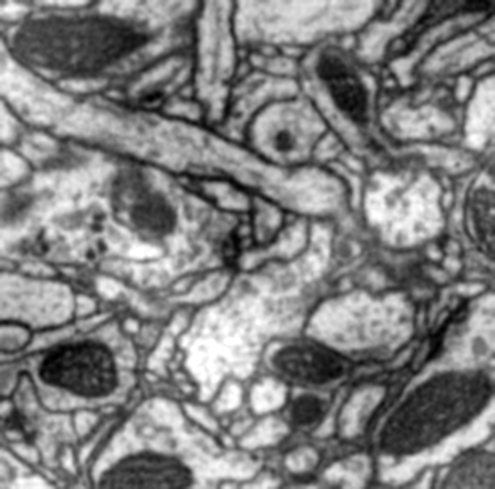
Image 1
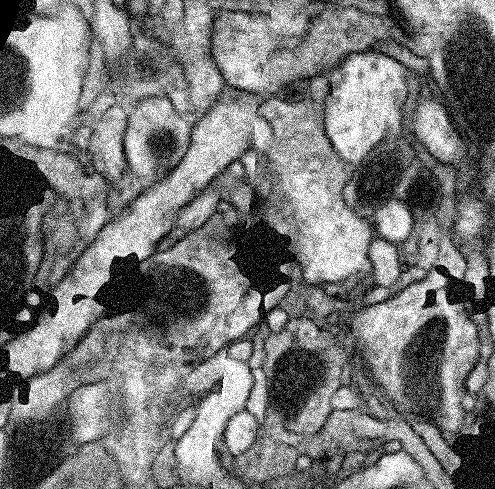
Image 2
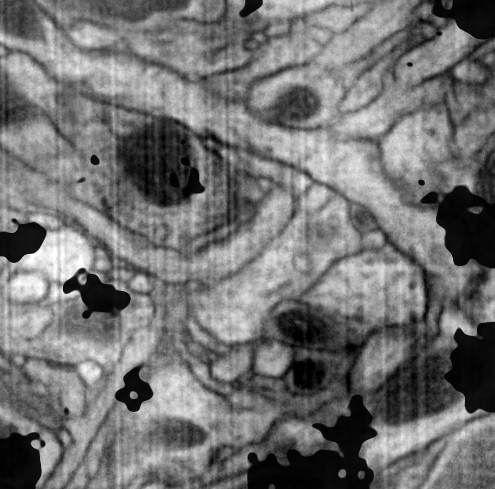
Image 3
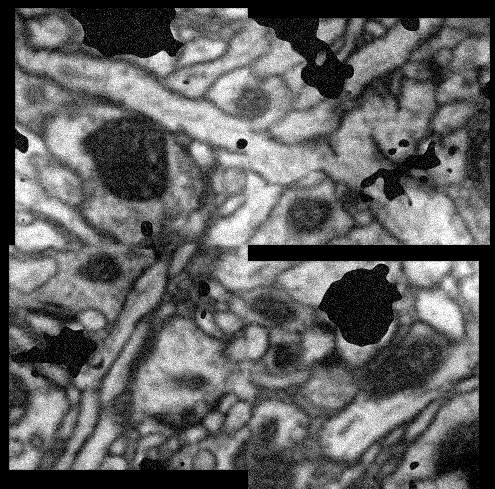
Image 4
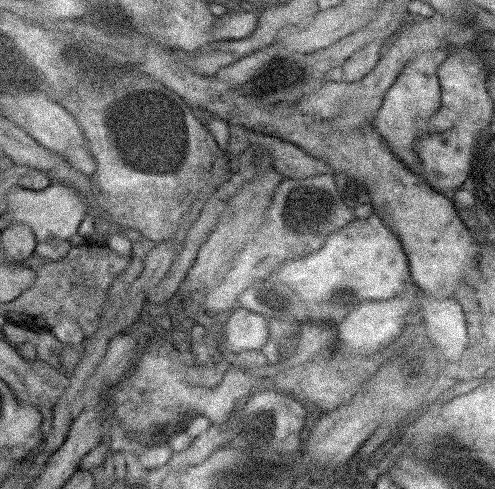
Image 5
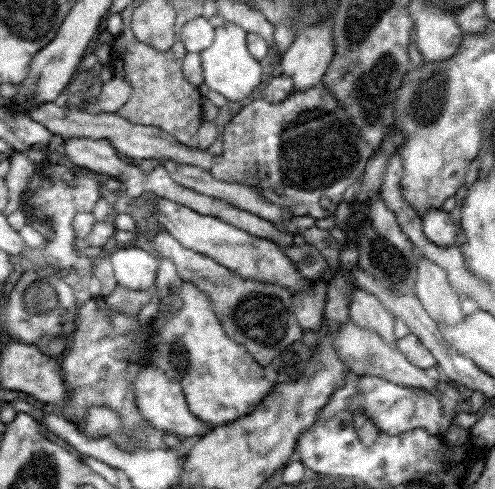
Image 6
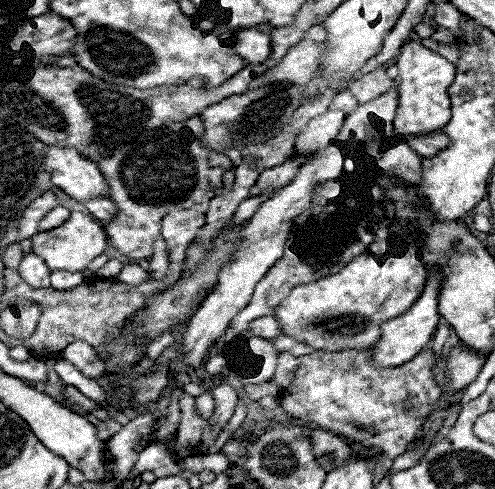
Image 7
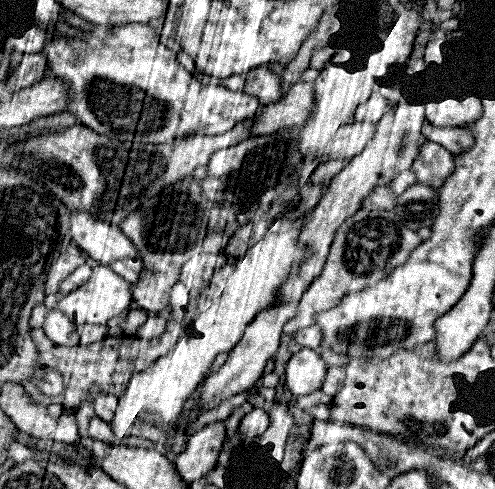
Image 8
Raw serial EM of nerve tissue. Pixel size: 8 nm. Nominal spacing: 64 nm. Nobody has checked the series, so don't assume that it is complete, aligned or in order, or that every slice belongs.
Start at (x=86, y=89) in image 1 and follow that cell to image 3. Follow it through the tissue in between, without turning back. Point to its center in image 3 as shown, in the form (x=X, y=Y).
(x=86, y=35)

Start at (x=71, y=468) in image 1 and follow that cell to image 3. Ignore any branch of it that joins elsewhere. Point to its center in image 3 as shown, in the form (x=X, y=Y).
(x=71, y=400)

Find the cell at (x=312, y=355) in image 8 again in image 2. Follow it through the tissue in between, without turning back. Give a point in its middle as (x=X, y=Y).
(x=395, y=222)

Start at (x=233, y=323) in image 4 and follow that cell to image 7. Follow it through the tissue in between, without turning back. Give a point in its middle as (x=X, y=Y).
(x=226, y=397)

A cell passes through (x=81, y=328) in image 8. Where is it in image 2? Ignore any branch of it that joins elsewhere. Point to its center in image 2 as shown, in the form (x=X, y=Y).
(x=257, y=405)

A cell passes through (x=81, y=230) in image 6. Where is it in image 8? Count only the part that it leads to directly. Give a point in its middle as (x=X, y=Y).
(x=256, y=423)

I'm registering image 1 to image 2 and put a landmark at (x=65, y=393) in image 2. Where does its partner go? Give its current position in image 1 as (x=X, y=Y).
(x=14, y=147)

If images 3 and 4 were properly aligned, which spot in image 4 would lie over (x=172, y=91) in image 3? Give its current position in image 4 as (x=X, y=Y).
(x=141, y=86)

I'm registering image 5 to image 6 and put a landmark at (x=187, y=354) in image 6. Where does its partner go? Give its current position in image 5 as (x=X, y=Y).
(x=334, y=290)

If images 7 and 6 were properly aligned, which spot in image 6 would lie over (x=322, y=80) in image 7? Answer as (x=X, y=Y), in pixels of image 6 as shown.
(x=418, y=303)

